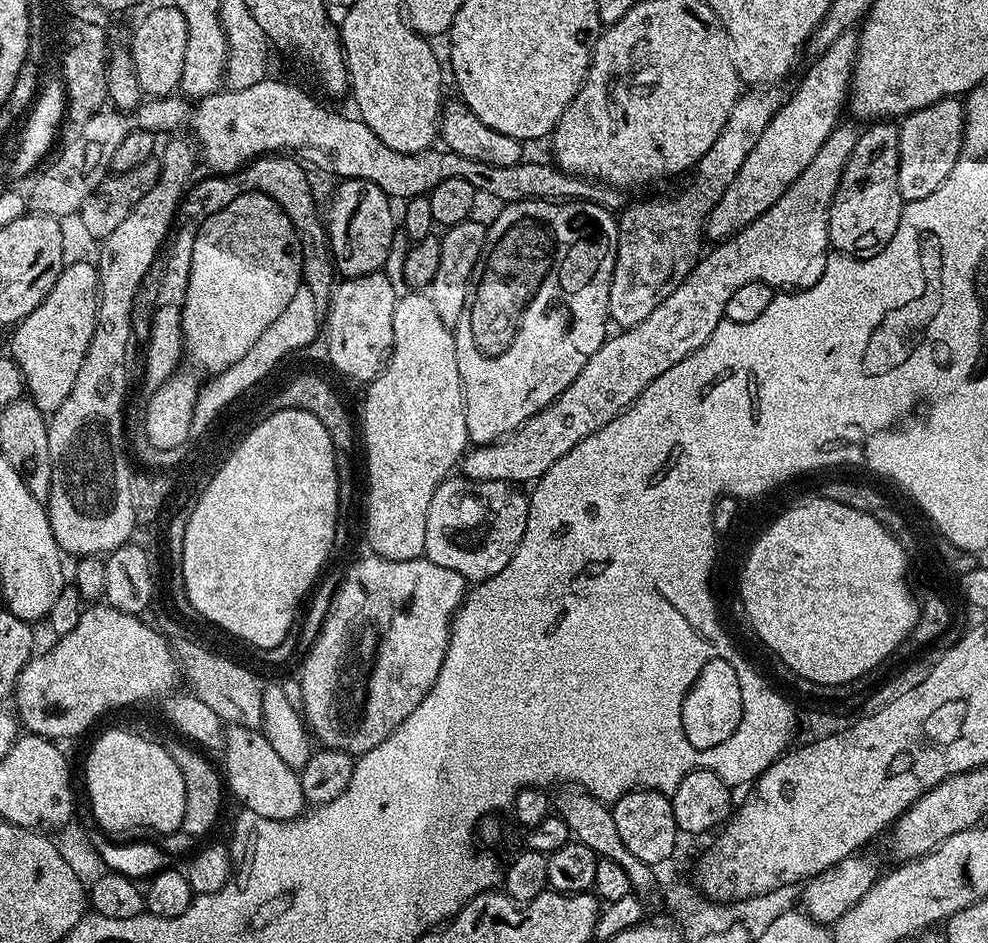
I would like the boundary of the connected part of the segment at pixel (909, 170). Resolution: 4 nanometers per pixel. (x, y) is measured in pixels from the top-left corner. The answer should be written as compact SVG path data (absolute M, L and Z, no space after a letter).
M959 99L939 100L917 112L910 112L899 121L898 138L898 190L900 197L909 200L921 200L942 182L954 170L958 154L964 145L964 105Z

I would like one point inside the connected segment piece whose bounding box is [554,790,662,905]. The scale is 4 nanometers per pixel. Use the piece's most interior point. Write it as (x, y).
(591, 822)

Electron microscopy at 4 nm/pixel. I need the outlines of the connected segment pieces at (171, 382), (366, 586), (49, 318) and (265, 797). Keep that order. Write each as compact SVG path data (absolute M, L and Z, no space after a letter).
M252 192L235 198L230 205L223 207L216 214L199 221L192 247L190 270L184 286L185 298L180 308L180 321L184 331L183 363L188 368L181 367L172 373L172 377L165 382L149 399L156 405L148 418L149 436L159 445L176 444L184 434L187 423L176 424L172 420L186 420L186 410L192 405L192 391L194 378L201 370L208 370L212 374L221 372L231 364L238 363L262 338L262 334L290 306L294 294L302 286L303 260L300 236L291 224L290 218L279 208L273 198L264 193Z
M375 554L367 555L349 566L348 573L341 578L340 585L337 586L336 593L332 596L332 605L329 606L328 613L325 614L324 621L320 624L320 633L317 634L316 641L309 646L308 653L304 656L304 665L300 668L300 700L298 696L298 704L302 709L304 723L309 733L323 747L351 752L356 758L360 757L363 752L374 750L378 742L386 742L386 738L394 734L396 727L406 722L406 718L410 718L414 710L418 710L422 698L430 694L438 678L438 670L442 670L442 662L446 658L448 639L452 633L452 618L464 603L466 595L466 581L462 574L458 574L458 570L446 570L446 566L438 566L438 562L430 562L427 558L387 560Z
M74 262L73 264L65 264L63 270L58 274L58 282L54 282L54 290L50 290L50 294L40 303L35 310L30 313L25 320L21 320L15 325L12 336L12 349L10 355L15 360L16 365L20 368L20 373L24 376L24 386L27 395L32 403L38 406L38 410L45 414L51 414L58 410L58 406L62 406L62 402L66 402L70 390L74 387L74 381L78 379L78 370L82 370L82 358L86 358L86 350L90 346L90 338L94 334L94 326L96 325L96 304L100 301L100 274L95 263Z
M229 727L229 731L224 736L224 764L222 763L222 772L226 777L226 788L229 793L236 795L236 800L247 811L254 814L262 814L262 818L270 818L271 820L292 820L296 816L301 815L305 811L306 801L304 791L300 785L299 771L290 766L286 766L286 762L282 762L282 758L278 758L278 754L274 750L274 746L270 746L270 742L264 736L263 731L254 728Z

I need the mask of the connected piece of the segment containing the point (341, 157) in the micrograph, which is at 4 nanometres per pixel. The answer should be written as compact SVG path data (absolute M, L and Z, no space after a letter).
M265 78L262 82L258 82L254 86L246 86L246 90L238 90L237 88L231 90L221 90L197 99L195 102L189 103L183 95L173 94L170 96L158 96L155 98L148 98L141 103L140 107L136 109L134 115L127 112L117 112L115 110L101 110L95 112L92 115L81 115L81 120L77 122L73 128L65 127L62 132L62 142L64 138L64 149L56 156L56 161L41 174L40 180L36 180L32 184L32 189L26 192L26 204L33 213L41 216L55 216L57 218L70 215L72 213L79 213L80 208L84 205L84 201L89 200L92 197L92 193L95 192L97 184L103 182L109 175L112 159L114 158L114 150L118 150L118 142L122 142L122 138L126 138L126 134L130 134L134 129L141 128L147 132L154 132L157 134L163 134L163 132L172 132L168 134L176 134L179 128L189 128L193 132L191 135L194 137L195 147L198 149L198 156L201 161L204 160L209 164L213 173L228 173L236 172L244 165L251 163L252 160L260 156L266 156L269 154L279 153L281 150L290 150L286 148L317 148L320 152L328 152L328 156L332 159L332 168L337 172L337 177L345 180L365 180L366 182L374 182L389 198L395 198L400 202L407 202L412 199L413 196L423 196L434 186L438 186L438 182L446 182L446 178L466 178L466 182L470 182L470 186L474 186L477 193L483 194L484 192L488 196L493 196L494 199L500 200L504 204L513 204L519 200L589 200L595 204L600 204L603 208L609 210L620 210L625 207L626 199L624 200L625 193L619 188L613 188L611 184L603 182L593 182L588 178L581 178L579 176L572 176L569 172L562 171L561 168L557 168L555 163L547 162L548 164L527 164L527 162L521 162L514 166L490 166L486 162L478 162L477 160L471 160L470 158L462 158L457 152L449 152L447 150L429 150L427 152L395 152L390 150L390 146L386 146L386 142L382 142L382 138L378 138L378 134L374 134L374 130L370 130L370 126L366 126L359 118L355 115L343 116L340 112L331 112L328 108L323 108L318 101L312 96L307 96L302 89L296 84L283 84L280 80L272 80L273 78Z

